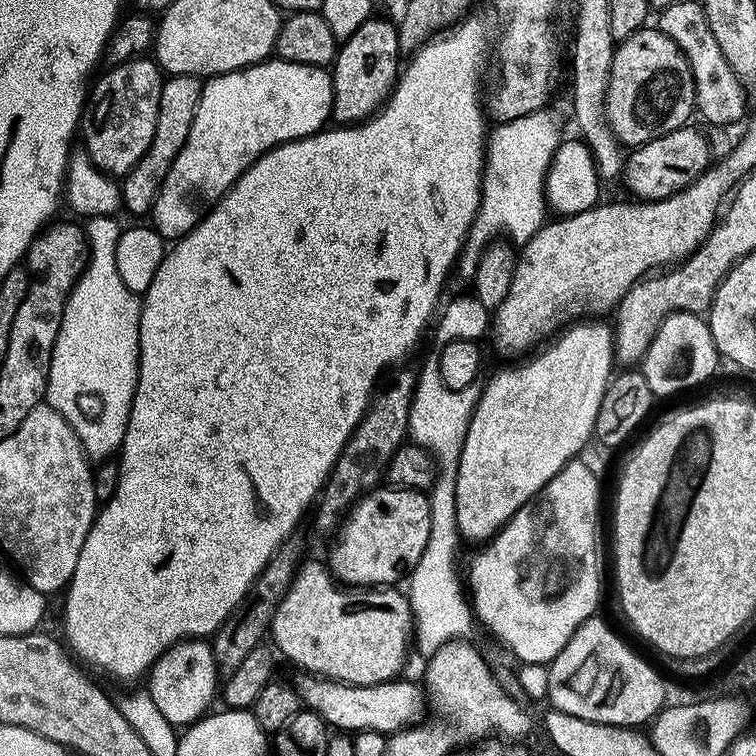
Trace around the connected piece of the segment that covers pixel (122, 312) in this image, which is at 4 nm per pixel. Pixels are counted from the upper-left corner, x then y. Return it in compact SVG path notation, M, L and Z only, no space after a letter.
M115 215L93 216L87 221L87 260L64 307L46 397L50 407L70 422L85 453L96 462L119 453L140 369L141 301L118 278L118 266L114 266L114 250L122 231L116 219Z

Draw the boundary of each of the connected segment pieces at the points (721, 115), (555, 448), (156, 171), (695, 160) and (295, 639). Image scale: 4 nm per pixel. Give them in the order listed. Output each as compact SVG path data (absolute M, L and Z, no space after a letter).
M675 2L659 9L654 27L657 32L666 34L677 46L684 51L688 68L692 71L692 81L696 87L695 111L708 124L732 124L735 120L743 121L744 88L740 77L730 70L726 58L722 58L722 50L710 38L706 38L706 25L704 22L704 9L699 3L681 4Z
M576 322L571 326L568 326L573 326L573 328L565 327L563 331L555 337L555 340L557 339L556 344L550 345L549 348L541 347L539 351L529 355L523 362L513 363L516 364L513 368L504 368L501 372L494 373L493 376L489 378L488 385L483 385L480 398L476 402L476 408L470 417L470 426L466 430L466 438L464 439L462 454L460 455L460 461L458 462L458 470L456 471L458 530L465 541L480 540L479 542L487 542L491 540L492 537L499 532L500 527L505 524L516 511L531 505L533 501L535 501L541 490L545 488L561 470L563 470L565 464L567 464L569 460L581 455L580 451L583 450L584 443L586 443L588 439L590 441L593 439L600 403L604 397L604 392L608 388L608 381L611 380L614 375L614 367L612 368L612 364L614 365L614 332L609 325L607 328L604 324L580 323L584 322Z
M169 75L165 79L162 94L158 98L158 126L154 126L154 138L150 142L150 150L146 150L146 154L142 154L136 165L122 177L120 199L125 213L127 211L151 213L162 182L166 174L170 174L170 166L174 158L178 158L190 134L190 126L194 126L194 114L198 110L201 91L201 77Z
M693 126L676 128L673 132L662 134L645 144L635 145L627 153L622 164L622 181L633 192L633 197L641 201L665 200L690 186L706 169L708 160L708 140Z
M305 559L297 568L295 576L292 577L288 591L280 599L280 605L276 607L276 613L272 615L272 626L270 629L270 640L274 645L275 651L280 652L286 659L304 668L305 673L323 676L325 680L340 680L344 684L383 684L386 680L397 679L401 675L400 667L404 664L404 655L410 648L410 637L414 632L412 620L412 607L408 604L408 597L403 591L399 592L396 586L345 586L332 575L327 563L316 560Z

